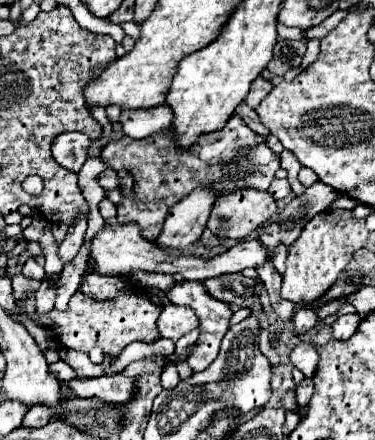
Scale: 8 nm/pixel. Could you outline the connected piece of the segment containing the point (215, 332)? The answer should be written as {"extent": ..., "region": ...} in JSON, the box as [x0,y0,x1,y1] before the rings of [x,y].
{"extent":[167,282,233,372],"region":[[[181,282],[181,284],[175,284],[175,288],[167,294],[167,298],[169,298],[171,302],[179,302],[179,304],[191,306],[191,308],[195,310],[197,318],[199,318],[201,336],[199,336],[199,340],[195,342],[195,346],[191,348],[191,354],[189,354],[189,366],[191,366],[191,370],[193,370],[193,372],[199,372],[199,370],[207,368],[207,366],[213,362],[213,358],[217,356],[219,344],[221,344],[225,332],[229,330],[229,320],[231,320],[233,312],[231,312],[231,308],[229,308],[227,304],[223,304],[221,300],[211,298],[211,296],[207,294],[207,290],[201,286],[201,282]]]}

